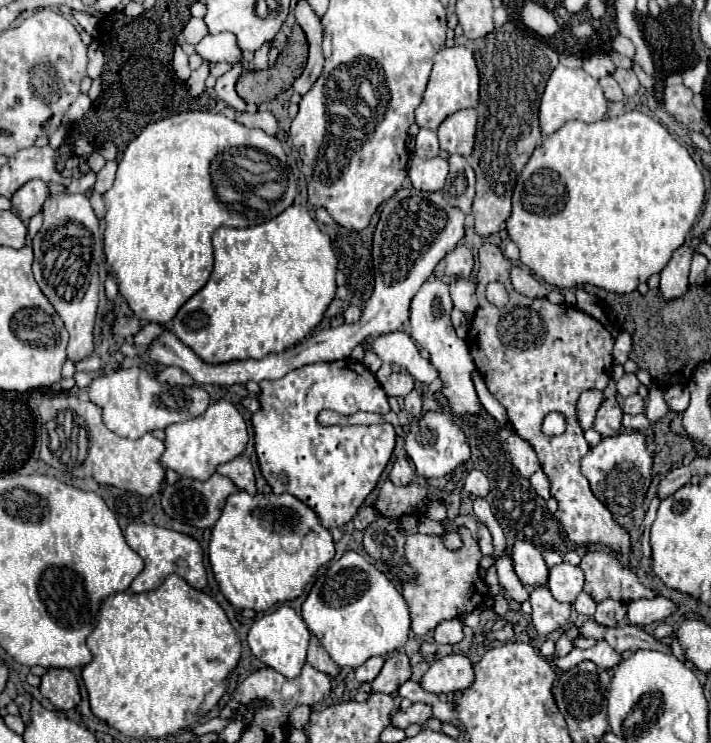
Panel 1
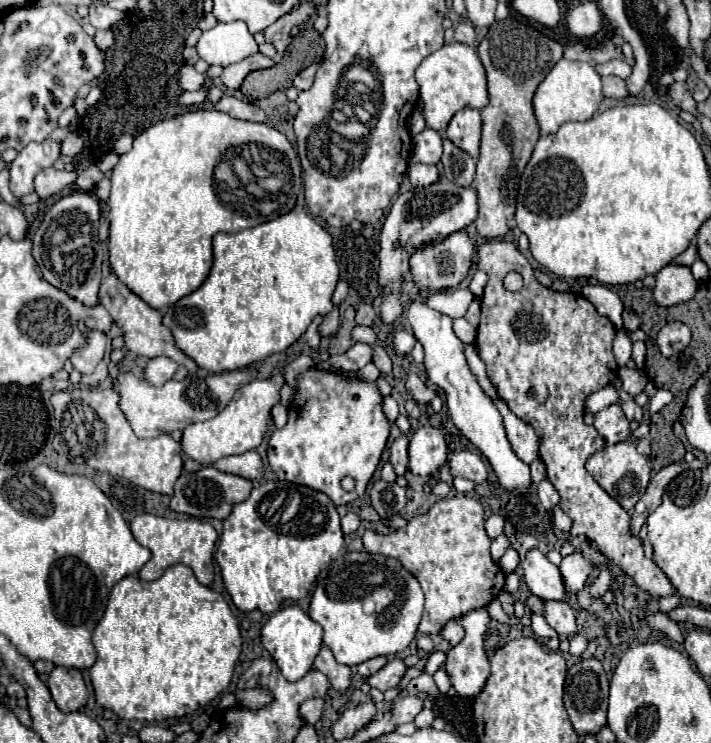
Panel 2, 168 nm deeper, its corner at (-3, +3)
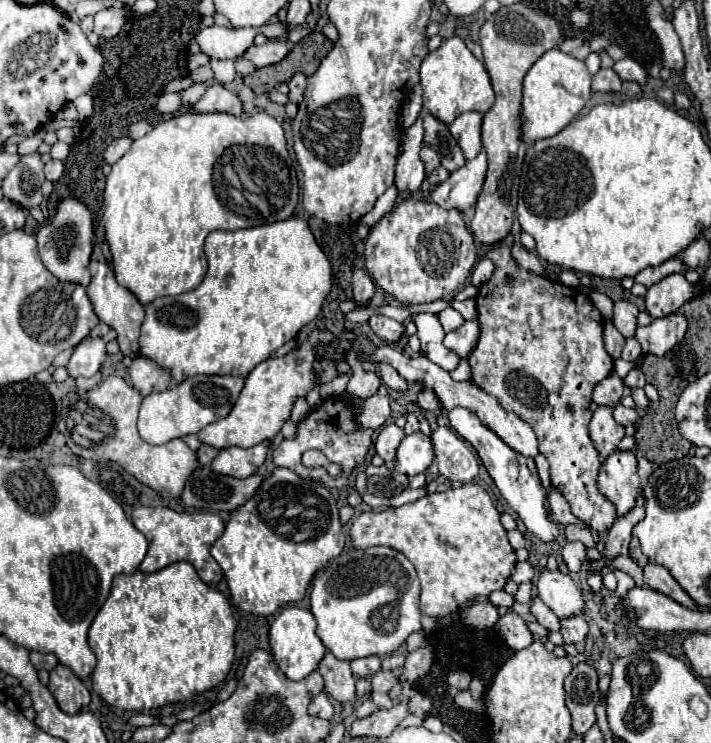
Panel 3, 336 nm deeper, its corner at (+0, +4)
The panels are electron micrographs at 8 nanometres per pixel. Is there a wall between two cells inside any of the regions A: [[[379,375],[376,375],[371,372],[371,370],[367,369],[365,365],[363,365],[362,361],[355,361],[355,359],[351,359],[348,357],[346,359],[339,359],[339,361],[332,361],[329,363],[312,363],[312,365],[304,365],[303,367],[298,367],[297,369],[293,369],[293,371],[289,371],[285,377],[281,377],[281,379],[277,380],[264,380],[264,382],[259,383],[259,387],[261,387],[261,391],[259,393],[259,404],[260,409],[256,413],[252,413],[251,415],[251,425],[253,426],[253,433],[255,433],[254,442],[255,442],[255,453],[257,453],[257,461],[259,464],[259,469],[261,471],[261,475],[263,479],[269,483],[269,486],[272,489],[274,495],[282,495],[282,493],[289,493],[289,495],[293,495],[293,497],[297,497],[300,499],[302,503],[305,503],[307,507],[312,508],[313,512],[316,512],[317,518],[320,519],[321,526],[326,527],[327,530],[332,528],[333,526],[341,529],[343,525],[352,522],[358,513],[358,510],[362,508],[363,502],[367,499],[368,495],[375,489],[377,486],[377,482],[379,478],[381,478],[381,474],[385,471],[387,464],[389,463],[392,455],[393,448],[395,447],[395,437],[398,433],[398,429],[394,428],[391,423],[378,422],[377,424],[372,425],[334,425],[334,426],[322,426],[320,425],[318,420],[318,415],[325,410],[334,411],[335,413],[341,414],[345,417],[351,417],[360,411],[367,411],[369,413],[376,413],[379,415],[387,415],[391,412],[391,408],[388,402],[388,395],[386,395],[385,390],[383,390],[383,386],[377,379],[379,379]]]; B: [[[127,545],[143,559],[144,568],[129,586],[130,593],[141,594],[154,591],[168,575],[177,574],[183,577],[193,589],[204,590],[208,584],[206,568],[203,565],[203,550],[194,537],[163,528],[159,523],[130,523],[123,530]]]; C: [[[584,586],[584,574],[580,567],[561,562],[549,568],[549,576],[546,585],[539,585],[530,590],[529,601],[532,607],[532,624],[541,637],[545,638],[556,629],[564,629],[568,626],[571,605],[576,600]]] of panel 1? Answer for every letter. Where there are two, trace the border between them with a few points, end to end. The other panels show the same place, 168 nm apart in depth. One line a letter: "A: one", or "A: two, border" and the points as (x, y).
A: one
B: one
C: two, border (546, 585), (555, 598), (571, 604)

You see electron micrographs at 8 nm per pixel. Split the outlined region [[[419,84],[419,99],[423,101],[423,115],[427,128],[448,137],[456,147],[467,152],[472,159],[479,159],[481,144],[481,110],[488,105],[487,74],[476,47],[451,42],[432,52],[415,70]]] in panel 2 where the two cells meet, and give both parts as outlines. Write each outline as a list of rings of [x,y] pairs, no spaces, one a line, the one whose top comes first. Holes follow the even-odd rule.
[[[451,42],[432,52],[415,70],[419,84],[419,99],[423,101],[423,115],[427,128],[444,134],[451,118],[462,108],[483,110],[488,105],[487,74],[480,61],[476,47]]]
[[[462,108],[451,118],[443,136],[448,137],[456,147],[467,152],[472,159],[479,159],[479,146],[481,144],[481,110],[475,108]]]

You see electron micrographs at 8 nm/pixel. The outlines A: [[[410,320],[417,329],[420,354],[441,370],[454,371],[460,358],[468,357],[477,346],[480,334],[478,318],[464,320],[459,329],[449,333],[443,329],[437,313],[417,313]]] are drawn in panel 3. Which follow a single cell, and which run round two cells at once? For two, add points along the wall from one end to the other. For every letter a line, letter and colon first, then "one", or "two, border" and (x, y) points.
A: two, border (446, 333), (443, 343), (448, 348), (454, 350), (460, 357)

